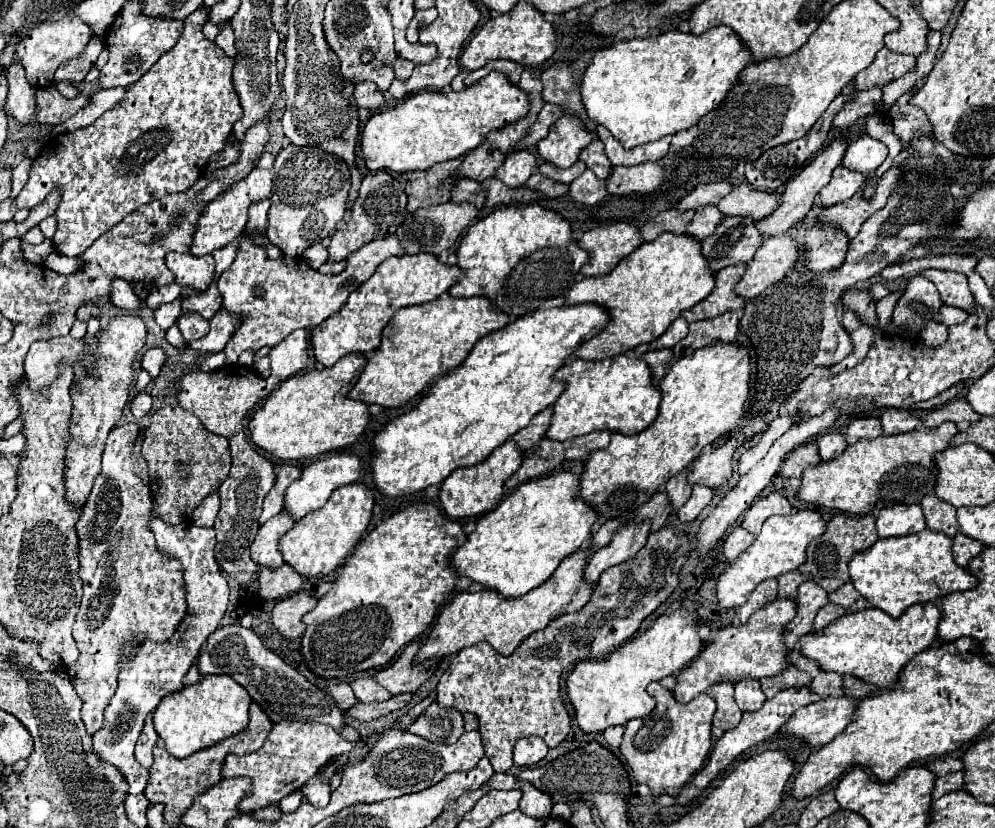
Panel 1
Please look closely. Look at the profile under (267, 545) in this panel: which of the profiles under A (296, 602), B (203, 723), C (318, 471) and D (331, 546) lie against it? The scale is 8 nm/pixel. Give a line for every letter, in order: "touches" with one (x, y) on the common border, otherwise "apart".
A: apart
B: apart
C: touches (289, 515)
D: touches (280, 539)

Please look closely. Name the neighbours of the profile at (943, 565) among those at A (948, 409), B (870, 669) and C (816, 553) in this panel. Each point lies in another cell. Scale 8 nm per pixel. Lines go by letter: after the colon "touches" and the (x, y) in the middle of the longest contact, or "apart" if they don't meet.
A: apart
B: touches (903, 612)
C: touches (857, 552)

